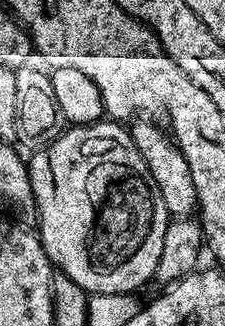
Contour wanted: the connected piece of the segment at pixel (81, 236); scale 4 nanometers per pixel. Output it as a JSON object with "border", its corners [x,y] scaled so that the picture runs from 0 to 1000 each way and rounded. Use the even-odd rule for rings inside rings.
{"border":[[[444,368],[404,374],[387,387],[316,387],[267,405],[249,423],[204,439],[156,475],[142,479],[138,497],[120,509],[120,537],[138,555],[138,586],[156,604],[156,669],[164,715],[182,748],[209,776],[209,794],[227,804],[231,819],[258,822],[293,853],[324,859],[360,887],[387,893],[391,905],[413,902],[600,902],[649,871],[676,862],[698,834],[698,810],[716,798],[716,761],[733,752],[733,699],[751,678],[751,660],[733,638],[733,613],[716,613],[716,589],[698,589],[698,564],[680,564],[680,540],[662,540],[662,515],[644,491],[627,491],[627,466],[591,442],[578,408],[547,399],[524,371]]]}

